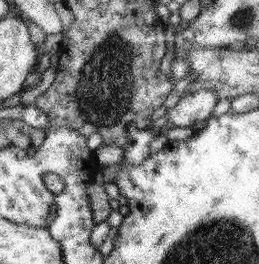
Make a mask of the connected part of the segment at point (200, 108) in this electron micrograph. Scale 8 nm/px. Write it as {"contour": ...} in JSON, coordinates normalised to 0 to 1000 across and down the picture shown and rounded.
{"contour":[[[772,337],[753,352],[714,356],[637,439],[676,481],[761,481],[811,443],[842,383],[826,345]]]}

